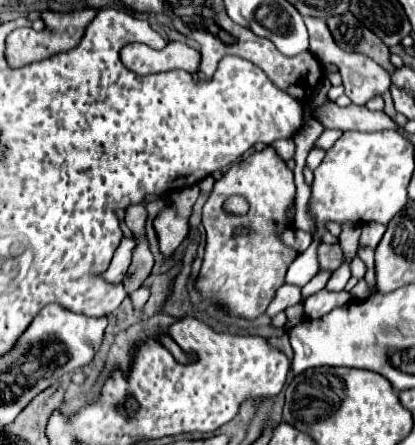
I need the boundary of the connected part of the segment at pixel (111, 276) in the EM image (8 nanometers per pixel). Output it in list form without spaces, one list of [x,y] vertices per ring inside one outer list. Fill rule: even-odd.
[[[119,245],[109,269],[103,273],[103,278],[111,283],[117,283],[123,280],[123,275],[132,261],[132,252],[135,245]],[[131,253],[131,255],[129,255]]]

